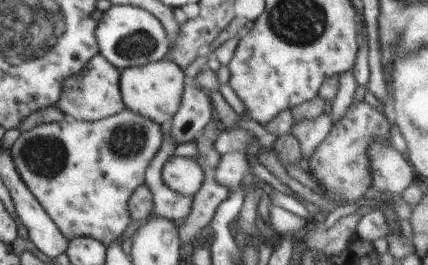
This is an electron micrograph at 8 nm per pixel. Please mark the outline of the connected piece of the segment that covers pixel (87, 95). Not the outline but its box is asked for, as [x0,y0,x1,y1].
[55,54,125,121]

